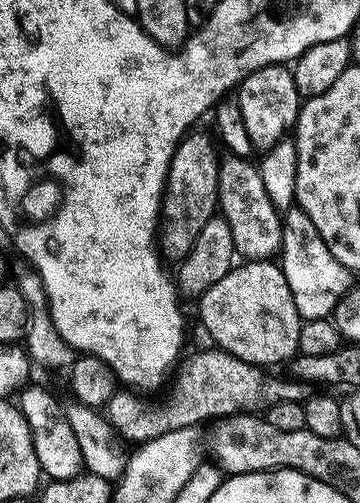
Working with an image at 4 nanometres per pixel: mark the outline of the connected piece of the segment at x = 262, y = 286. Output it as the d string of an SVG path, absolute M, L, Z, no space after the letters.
M247 260L242 264L232 265L231 271L213 288L198 295L199 314L198 321L205 324L209 330L212 343L225 353L239 357L241 361L248 362L258 368L275 366L278 362L294 359L299 354L299 323L301 321L297 312L297 304L293 304L293 292L289 292L289 280L285 280L282 265L275 260Z

